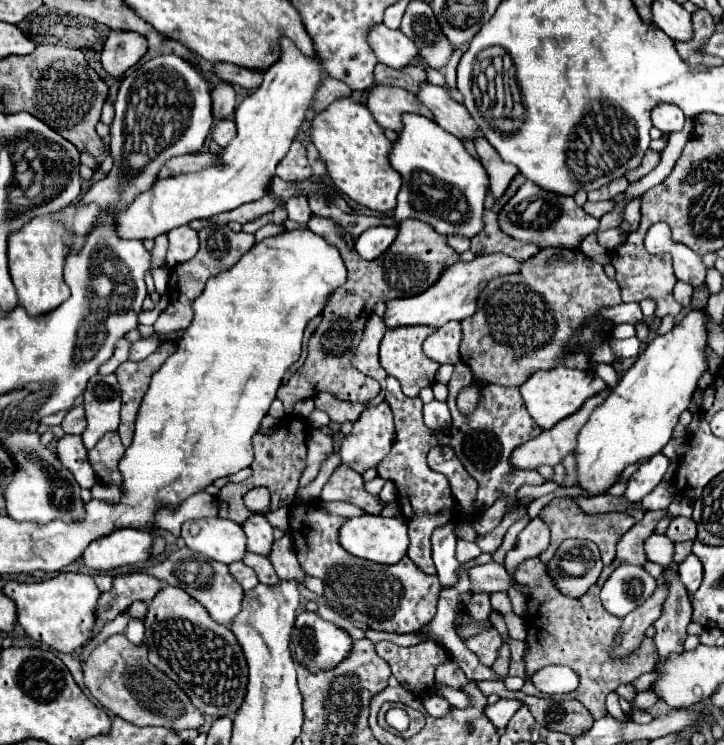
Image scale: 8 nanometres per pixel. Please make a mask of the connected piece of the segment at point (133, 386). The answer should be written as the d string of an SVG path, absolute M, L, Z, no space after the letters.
M173 341L163 343L155 353L151 353L147 359L133 363L125 361L117 371L117 381L121 387L121 397L123 397L123 407L121 407L121 425L119 425L119 437L125 447L131 445L133 439L133 429L135 429L135 415L139 411L139 403L147 391L149 379L157 367L163 365L163 361L177 349Z

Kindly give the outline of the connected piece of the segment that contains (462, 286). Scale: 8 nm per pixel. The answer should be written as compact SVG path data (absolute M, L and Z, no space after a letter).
M505 253L477 255L469 263L459 261L459 263L451 265L449 269L445 269L445 273L441 273L441 279L433 287L429 287L425 293L409 297L409 299L387 301L383 323L385 323L387 329L409 327L409 325L435 325L435 327L441 327L447 321L467 319L467 317L471 317L475 313L477 297L485 289L485 285L491 279L499 277L499 275L513 275L513 273L517 273L519 267L521 267L521 263L517 259L505 255Z

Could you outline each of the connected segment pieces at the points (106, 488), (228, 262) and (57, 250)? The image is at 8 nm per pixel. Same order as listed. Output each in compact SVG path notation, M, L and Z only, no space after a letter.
M97 483L93 489L91 489L91 495L95 499L105 499L105 501L117 501L121 495L119 495L119 487L113 485L113 483Z
M209 225L205 229L199 231L199 241L201 247L197 251L197 255L185 263L179 263L171 269L169 275L169 283L167 283L167 295L169 295L169 307L157 317L155 321L155 331L163 333L163 331L177 331L177 329L187 329L191 319L193 319L193 311L191 311L191 303L195 297L201 295L205 283L209 277L215 277L217 273L231 269L253 245L255 245L255 237L249 233L233 233L229 227L219 227L219 225Z
M45 215L29 221L17 235L9 237L9 275L17 289L19 305L31 317L45 315L69 299L69 287L63 281L65 247L61 235L61 223L53 221L53 215Z

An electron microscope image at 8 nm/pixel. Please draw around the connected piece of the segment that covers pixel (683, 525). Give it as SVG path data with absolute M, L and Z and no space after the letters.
M677 517L677 521L669 523L667 537L671 541L695 541L697 539L697 525L689 517Z

